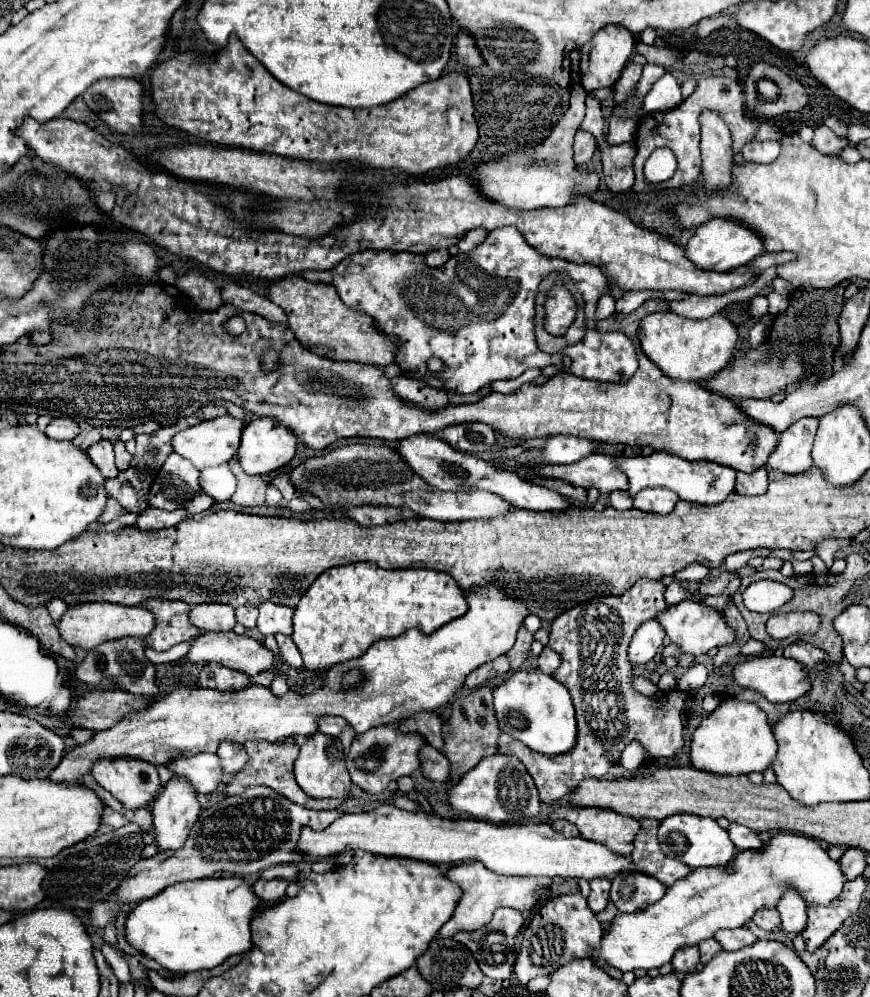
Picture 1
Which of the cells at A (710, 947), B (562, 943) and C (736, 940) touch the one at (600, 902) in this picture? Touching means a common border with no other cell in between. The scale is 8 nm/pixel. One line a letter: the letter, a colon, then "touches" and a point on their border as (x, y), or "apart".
A: apart
B: touches (589, 907)
C: apart

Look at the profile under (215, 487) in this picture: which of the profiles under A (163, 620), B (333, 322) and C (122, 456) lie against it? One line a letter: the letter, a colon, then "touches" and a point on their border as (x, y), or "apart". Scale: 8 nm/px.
A: apart
B: apart
C: apart

